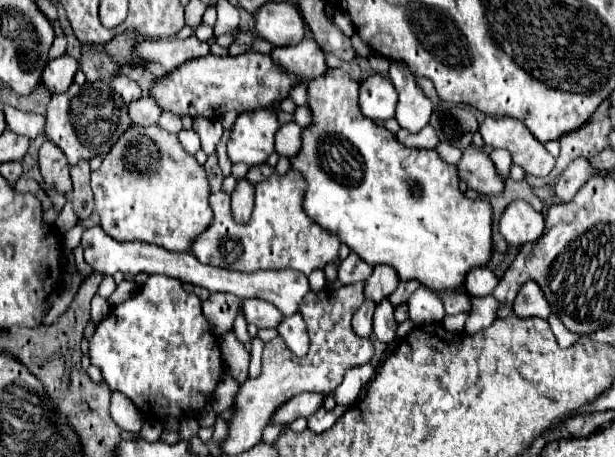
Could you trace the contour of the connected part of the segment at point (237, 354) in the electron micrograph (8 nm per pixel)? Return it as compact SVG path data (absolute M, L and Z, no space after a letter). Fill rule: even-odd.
M229 332L229 334L223 336L223 342L221 342L221 354L223 354L223 362L227 364L229 376L233 376L233 378L241 384L241 380L247 378L249 352L243 348L241 342L237 342L237 338L235 338L233 332Z

